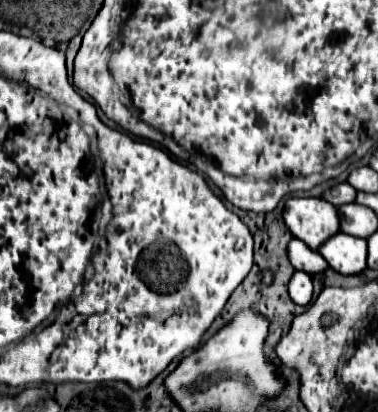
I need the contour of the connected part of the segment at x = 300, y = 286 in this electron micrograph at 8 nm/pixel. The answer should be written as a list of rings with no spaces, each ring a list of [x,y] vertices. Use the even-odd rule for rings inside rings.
[[[295,272],[293,274],[293,278],[289,282],[289,296],[299,306],[307,306],[311,302],[313,284],[311,284],[311,276],[307,272]]]

